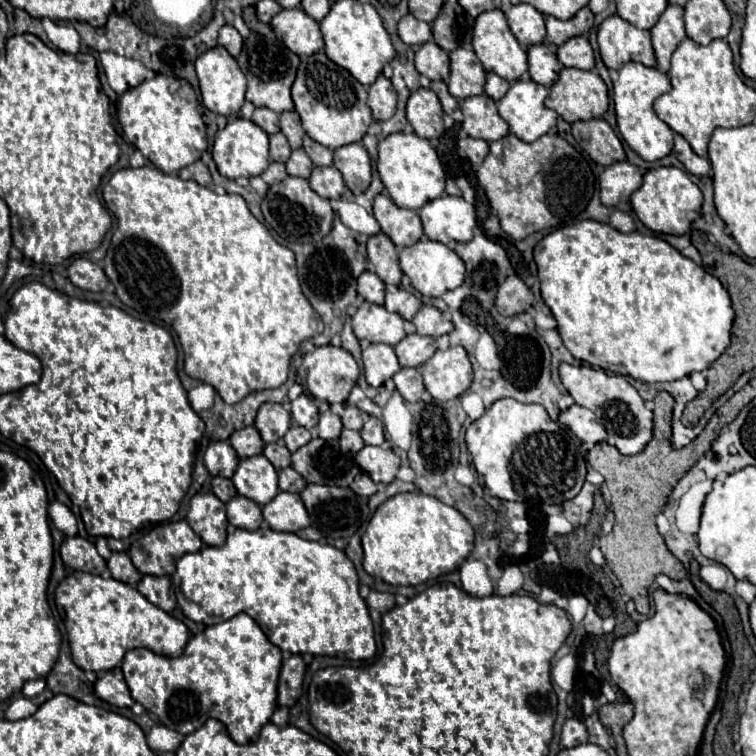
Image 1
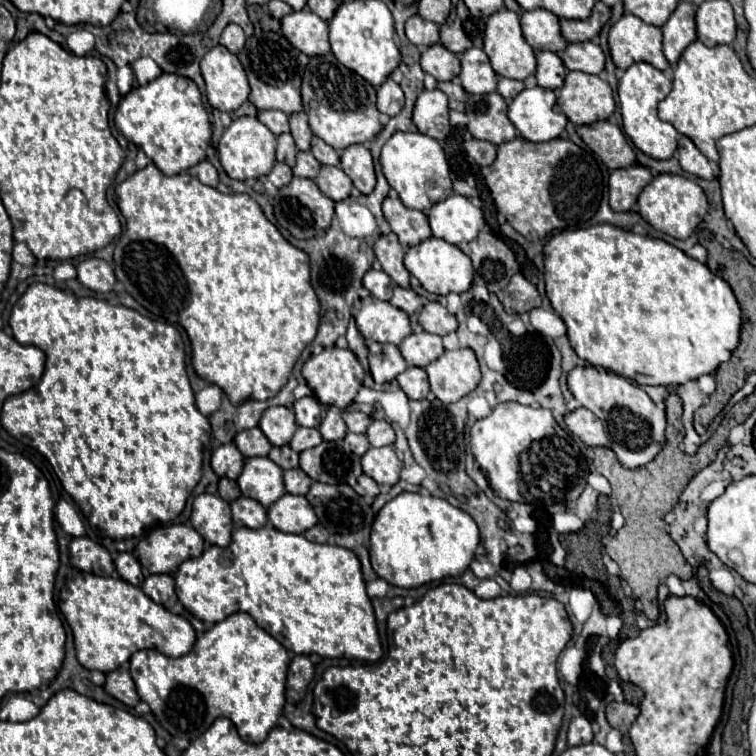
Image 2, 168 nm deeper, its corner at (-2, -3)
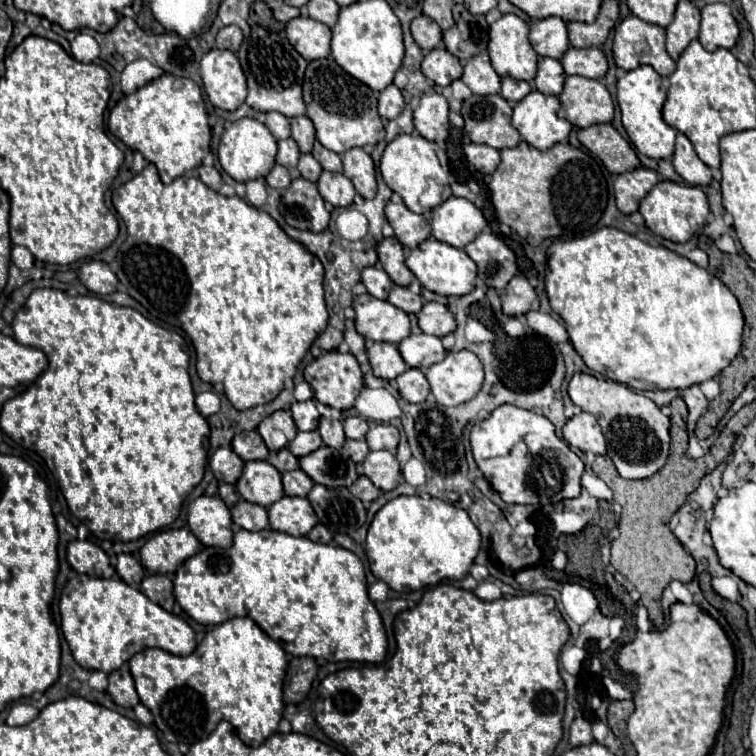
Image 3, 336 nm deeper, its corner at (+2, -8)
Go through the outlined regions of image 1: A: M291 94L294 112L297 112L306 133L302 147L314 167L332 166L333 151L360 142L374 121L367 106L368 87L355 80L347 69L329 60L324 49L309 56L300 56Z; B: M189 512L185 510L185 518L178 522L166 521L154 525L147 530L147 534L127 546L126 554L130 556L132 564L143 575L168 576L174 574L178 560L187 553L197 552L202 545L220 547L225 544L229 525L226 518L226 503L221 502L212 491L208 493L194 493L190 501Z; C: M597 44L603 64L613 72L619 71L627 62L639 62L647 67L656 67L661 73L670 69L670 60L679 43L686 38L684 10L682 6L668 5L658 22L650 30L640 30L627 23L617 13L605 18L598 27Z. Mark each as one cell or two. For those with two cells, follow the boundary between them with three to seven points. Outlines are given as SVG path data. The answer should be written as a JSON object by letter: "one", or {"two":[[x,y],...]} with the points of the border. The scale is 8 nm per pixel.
{"A":{"two":[[306,135],[326,145],[332,151]]},"B":{"two":[[185,518],[186,522],[204,544]]},"C":{"two":[[650,30],[649,35],[656,66]]}}

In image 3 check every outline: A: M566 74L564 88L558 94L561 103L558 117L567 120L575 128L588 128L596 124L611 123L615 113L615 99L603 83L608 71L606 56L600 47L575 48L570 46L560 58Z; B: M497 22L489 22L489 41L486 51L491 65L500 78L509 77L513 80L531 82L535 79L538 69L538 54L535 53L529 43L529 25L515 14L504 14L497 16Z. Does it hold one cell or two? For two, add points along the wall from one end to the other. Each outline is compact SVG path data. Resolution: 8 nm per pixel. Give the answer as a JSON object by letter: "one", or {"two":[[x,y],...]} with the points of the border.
{"A":{"two":[[566,75],[578,74],[601,80]]},"B":"one"}

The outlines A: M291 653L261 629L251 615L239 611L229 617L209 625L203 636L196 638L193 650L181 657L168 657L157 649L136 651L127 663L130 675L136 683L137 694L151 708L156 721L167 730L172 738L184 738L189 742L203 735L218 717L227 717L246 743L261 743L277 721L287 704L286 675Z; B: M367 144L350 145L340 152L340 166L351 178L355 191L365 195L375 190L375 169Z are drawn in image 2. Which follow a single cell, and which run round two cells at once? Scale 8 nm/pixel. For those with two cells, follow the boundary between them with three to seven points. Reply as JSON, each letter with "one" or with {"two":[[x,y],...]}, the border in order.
{"A":"one","B":"one"}

